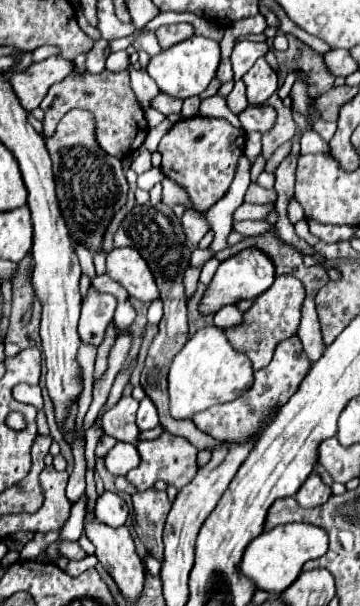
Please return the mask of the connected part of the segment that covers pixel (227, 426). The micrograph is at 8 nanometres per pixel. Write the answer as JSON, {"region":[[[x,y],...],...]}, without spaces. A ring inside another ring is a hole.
{"region":[[[293,335],[293,337],[285,339],[281,345],[277,345],[275,355],[267,367],[255,371],[255,383],[251,389],[247,389],[235,401],[229,401],[225,405],[215,405],[209,411],[197,413],[193,417],[193,421],[201,431],[205,431],[207,435],[211,435],[217,441],[243,443],[243,441],[251,439],[253,435],[257,435],[261,425],[267,425],[271,421],[271,419],[267,419],[267,413],[271,409],[279,409],[281,405],[285,405],[285,401],[289,401],[289,397],[297,391],[299,383],[307,375],[309,367],[311,367],[311,361],[301,351],[301,339],[297,339],[297,335]]]}

